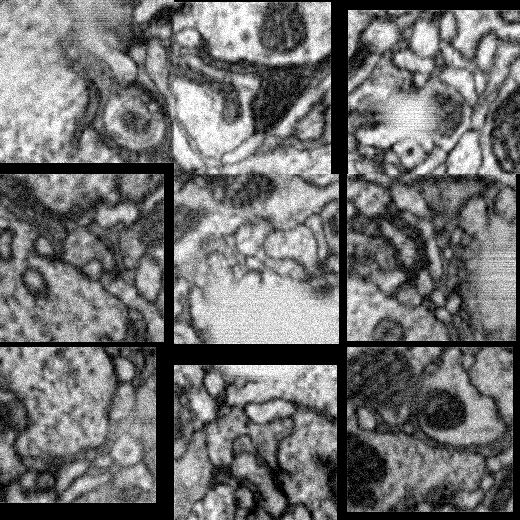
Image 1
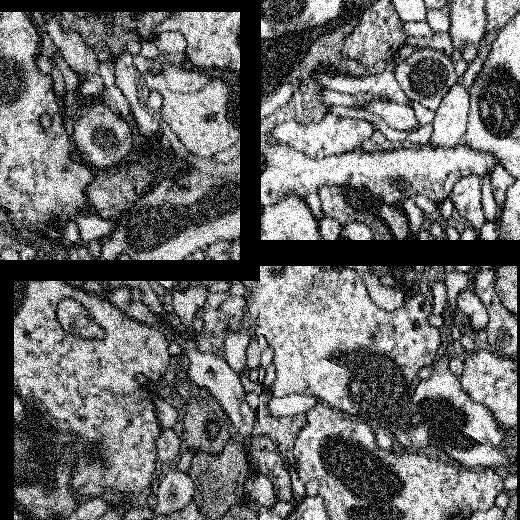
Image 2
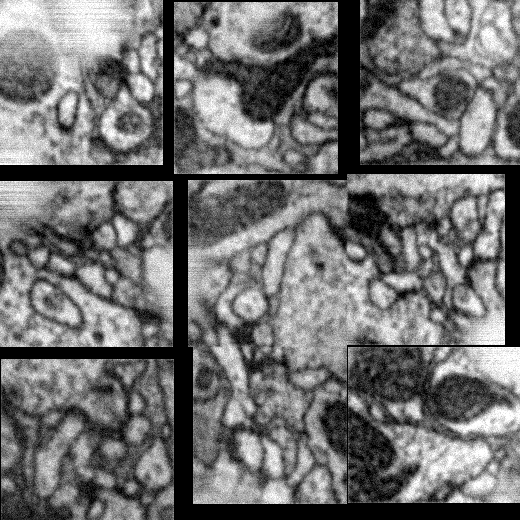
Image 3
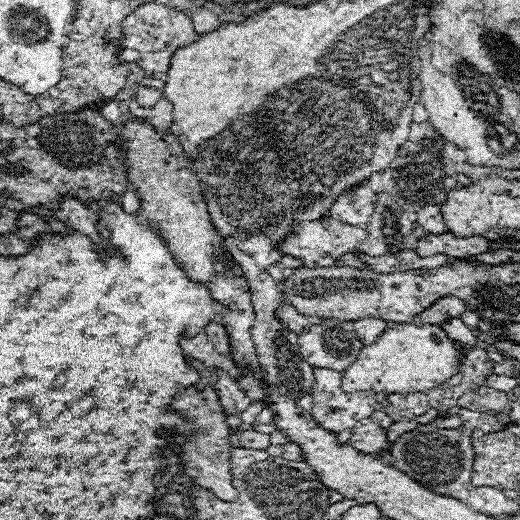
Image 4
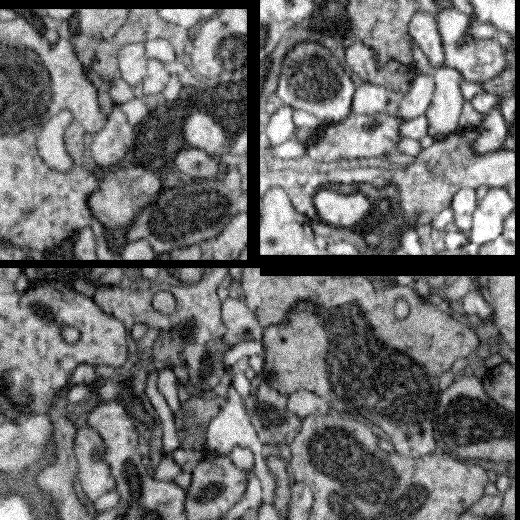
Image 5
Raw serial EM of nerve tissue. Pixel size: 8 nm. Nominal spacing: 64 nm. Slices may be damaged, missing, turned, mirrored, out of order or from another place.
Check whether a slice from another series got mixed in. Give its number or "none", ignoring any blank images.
4

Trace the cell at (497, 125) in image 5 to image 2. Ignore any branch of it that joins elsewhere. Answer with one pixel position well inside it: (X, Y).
(500, 103)

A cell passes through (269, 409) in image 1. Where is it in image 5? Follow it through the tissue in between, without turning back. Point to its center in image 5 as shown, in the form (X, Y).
(305, 404)

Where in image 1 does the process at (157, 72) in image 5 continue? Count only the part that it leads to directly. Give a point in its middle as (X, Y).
(216, 106)

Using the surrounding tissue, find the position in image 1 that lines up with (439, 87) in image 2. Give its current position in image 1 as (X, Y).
(452, 123)

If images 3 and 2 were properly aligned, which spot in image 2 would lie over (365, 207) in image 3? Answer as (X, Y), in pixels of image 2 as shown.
(369, 184)

